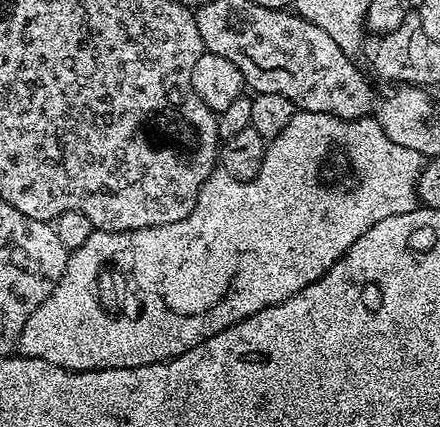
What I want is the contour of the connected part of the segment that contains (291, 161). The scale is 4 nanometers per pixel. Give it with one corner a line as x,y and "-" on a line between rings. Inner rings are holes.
295,111
292,122
288,122
288,126
284,126
284,130
275,140
269,141
262,169
260,174
256,174
256,178
237,180
232,178
232,174
215,170
208,178
208,182
204,182
196,206
192,210
192,214
188,214
188,218
184,218
180,222
172,222
164,226
145,228
135,232
100,232
95,230
88,238
88,242
84,242
84,246
73,249
66,257
66,269
56,290
52,290
52,294
48,294
48,298
43,304
36,306
36,314
32,314
32,318
28,318
28,322
24,322
24,330
18,339
17,355
40,358
44,362
52,362
56,366
67,368
73,372
100,370
101,368
135,368
149,364
163,364
165,360
176,358
180,354
192,350
192,346
200,346
200,342
220,334
225,328
230,328
236,322
240,322
268,306
276,306
280,302
292,298
292,294
304,290
309,284
319,280
348,250
348,246
352,246
352,242
356,242
356,238
368,234
368,230
372,230
372,226
376,226
376,222
384,222
384,218
396,214
408,214
412,209
419,207
418,179
422,173
423,163
423,156
416,154
416,150
408,150
408,146
396,146
396,142
392,142
392,138
388,138
388,134
384,134
377,119
342,120
339,116
329,116
319,112
-
114,256
126,256
126,268
122,268
122,272
126,272
126,276
122,276
122,280
126,280
126,284
122,284
122,288
142,288
142,292
126,292
126,296
118,296
118,300
114,300
114,296
106,296
106,292
110,292
110,288
102,288
102,284
98,284
98,280
110,280
110,272
114,272
114,268
110,268
110,260
114,260

